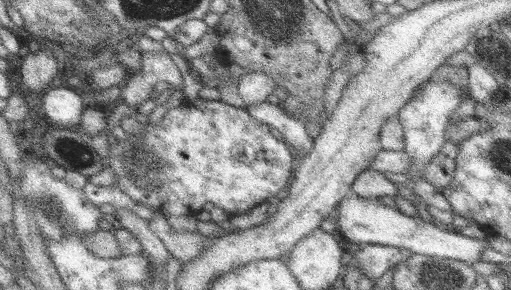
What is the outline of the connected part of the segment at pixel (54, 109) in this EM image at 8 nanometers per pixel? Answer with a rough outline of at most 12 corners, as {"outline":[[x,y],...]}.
{"outline":[[46,89],[42,119],[59,128],[77,124],[86,107],[80,91]]}

